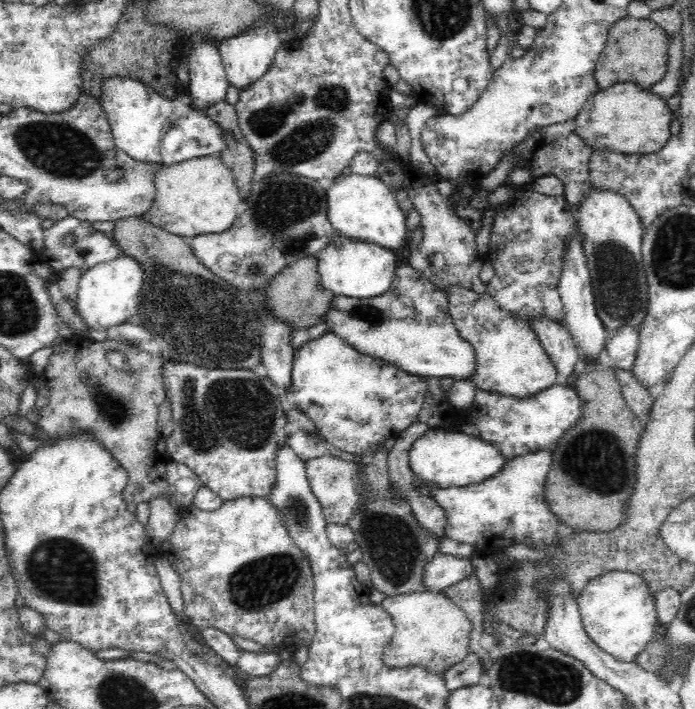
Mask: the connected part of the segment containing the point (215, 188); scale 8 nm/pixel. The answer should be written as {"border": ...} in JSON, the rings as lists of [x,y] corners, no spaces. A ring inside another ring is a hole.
{"border":[[[204,155],[184,159],[180,163],[160,166],[153,172],[155,188],[152,206],[143,220],[174,235],[198,237],[202,234],[221,234],[239,218],[242,200],[235,175],[218,156]]]}

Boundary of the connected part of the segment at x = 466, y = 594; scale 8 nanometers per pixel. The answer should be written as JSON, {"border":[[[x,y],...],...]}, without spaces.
{"border":[[[462,580],[452,587],[445,588],[440,593],[450,598],[470,619],[472,631],[470,633],[470,646],[468,653],[475,653],[480,658],[484,673],[492,666],[493,655],[481,647],[480,639],[483,634],[483,616],[485,612],[483,588],[479,580]]]}

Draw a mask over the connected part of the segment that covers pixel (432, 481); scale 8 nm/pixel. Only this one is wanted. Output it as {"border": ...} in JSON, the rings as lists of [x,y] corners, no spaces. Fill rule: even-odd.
{"border":[[[429,428],[412,442],[408,454],[409,468],[414,476],[421,484],[431,486],[433,490],[464,487],[492,478],[506,460],[500,449],[481,437],[472,437],[467,428],[454,431]]]}

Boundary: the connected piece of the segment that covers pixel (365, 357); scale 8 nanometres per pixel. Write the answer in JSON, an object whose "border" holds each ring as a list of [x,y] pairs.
{"border":[[[326,331],[319,338],[305,342],[294,350],[293,370],[290,384],[282,392],[284,403],[289,408],[298,409],[310,417],[319,434],[332,446],[350,454],[369,454],[386,442],[395,438],[418,418],[426,400],[426,377],[402,371],[392,364],[384,363],[375,355],[362,354],[335,331]]]}

